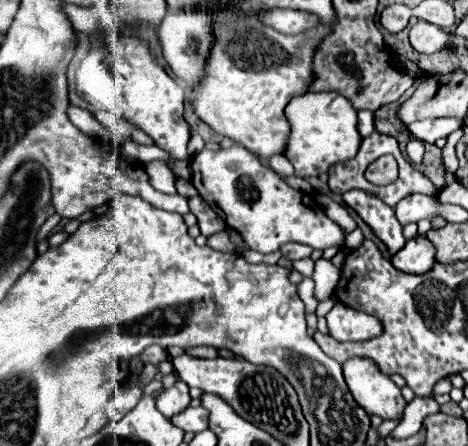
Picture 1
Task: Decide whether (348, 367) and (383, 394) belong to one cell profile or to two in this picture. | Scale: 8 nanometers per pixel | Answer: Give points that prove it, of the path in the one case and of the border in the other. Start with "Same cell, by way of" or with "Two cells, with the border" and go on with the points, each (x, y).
Same cell, by way of (376, 395)

